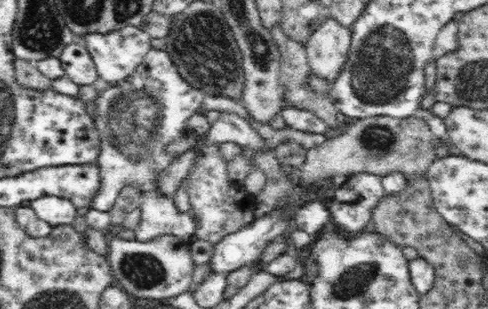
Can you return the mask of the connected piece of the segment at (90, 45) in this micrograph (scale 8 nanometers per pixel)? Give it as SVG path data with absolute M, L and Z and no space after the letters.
M126 26L105 34L89 33L79 38L92 56L98 76L111 85L133 74L140 67L147 52L152 49L150 33L146 33L138 26Z

